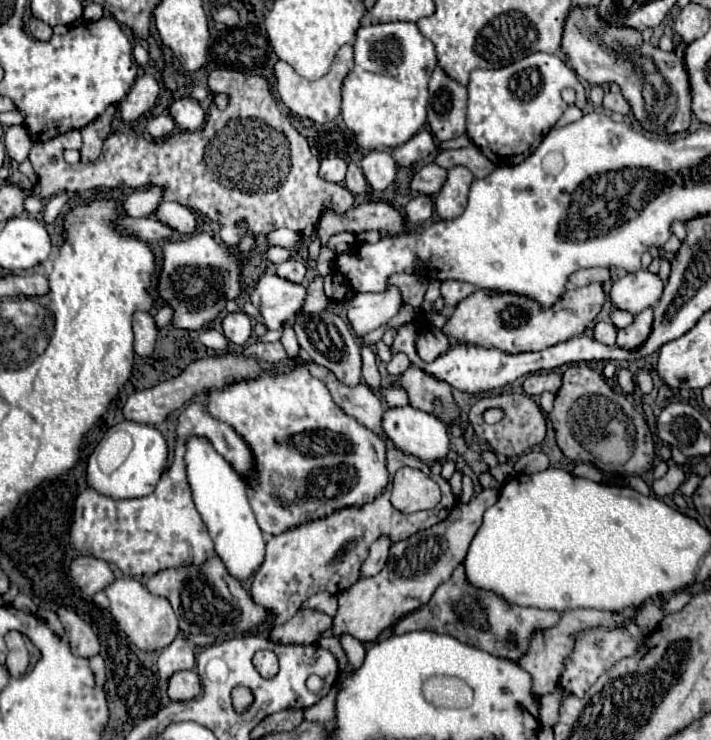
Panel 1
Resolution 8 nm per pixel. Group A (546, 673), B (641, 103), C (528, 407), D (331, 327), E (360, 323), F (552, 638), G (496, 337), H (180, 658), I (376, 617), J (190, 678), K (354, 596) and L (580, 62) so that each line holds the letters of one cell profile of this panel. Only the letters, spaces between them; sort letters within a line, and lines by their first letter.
A F
B L
C
D
E
G
H
I K
J

